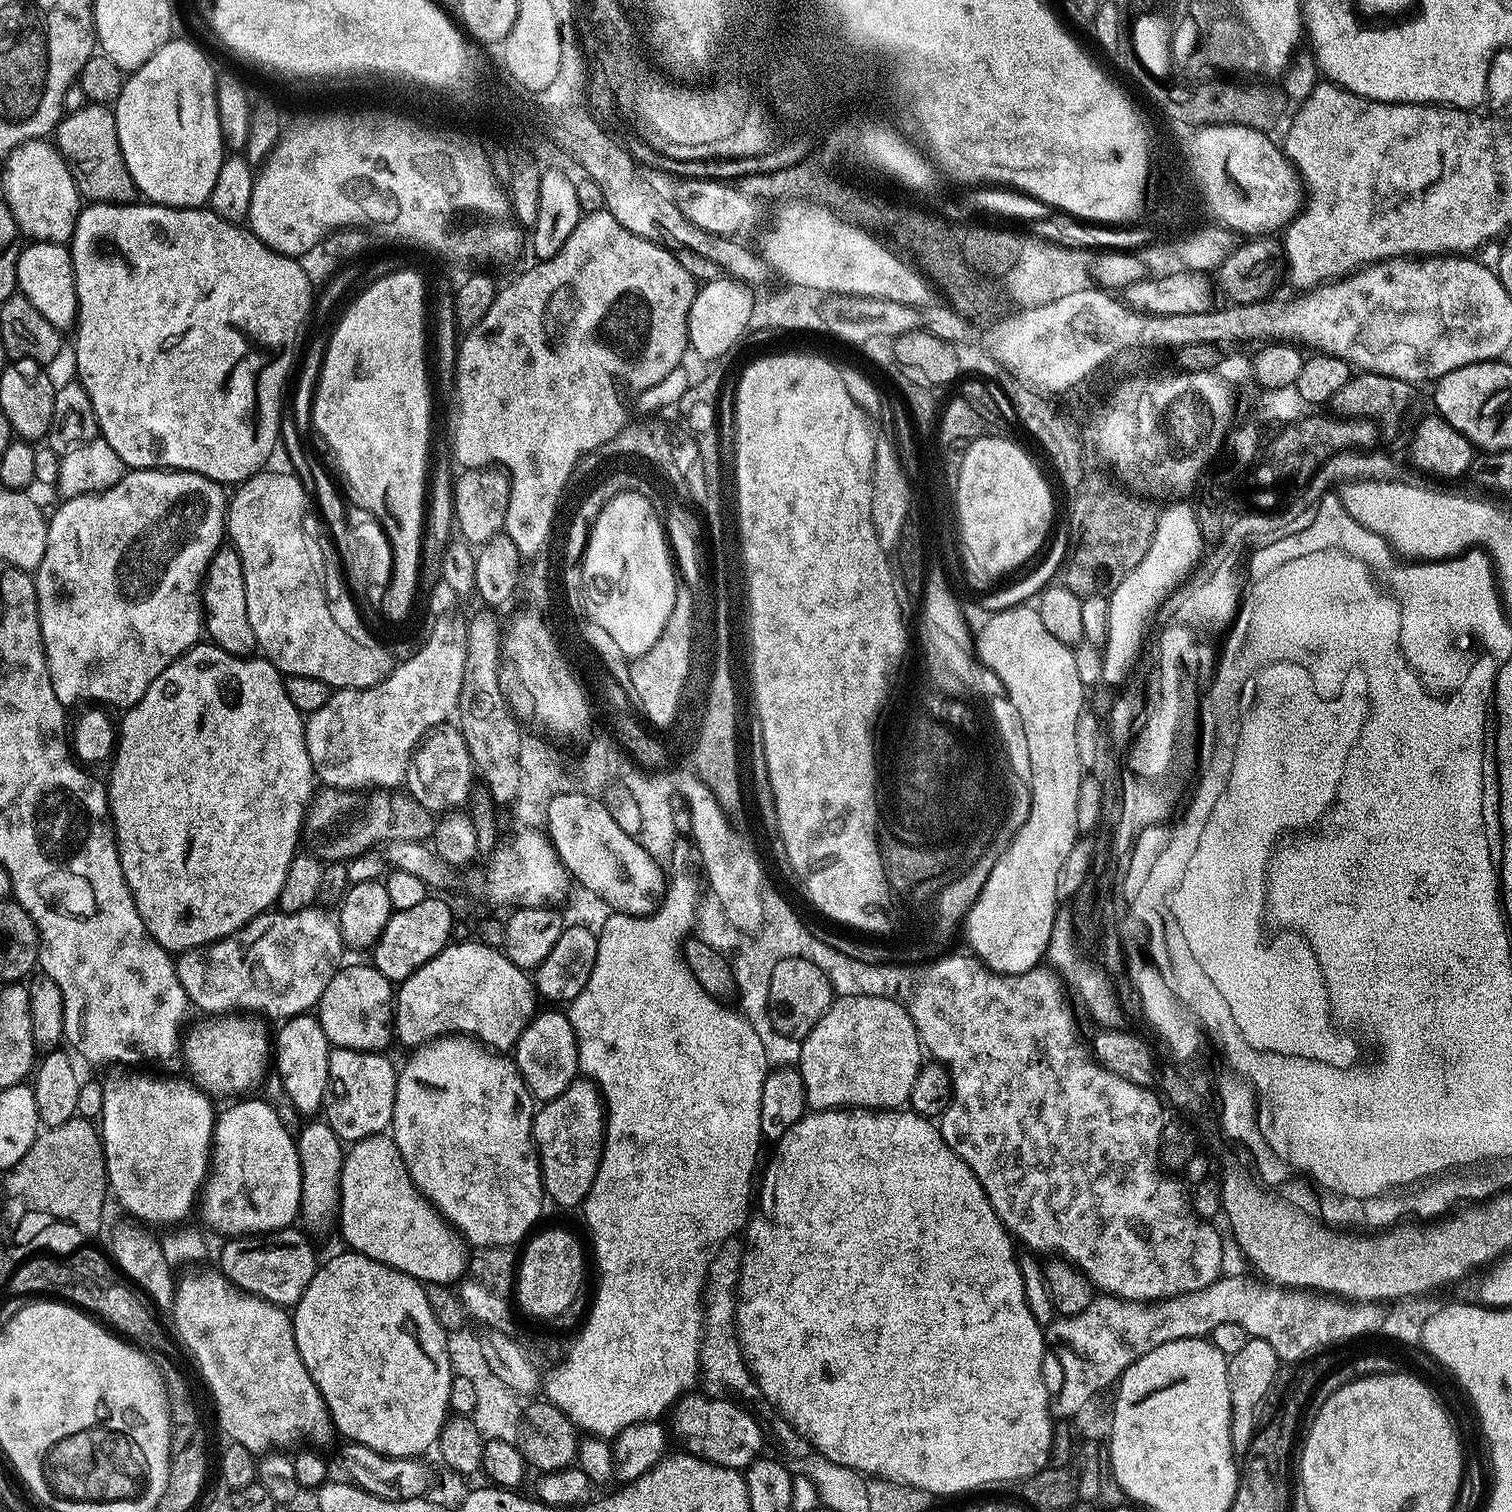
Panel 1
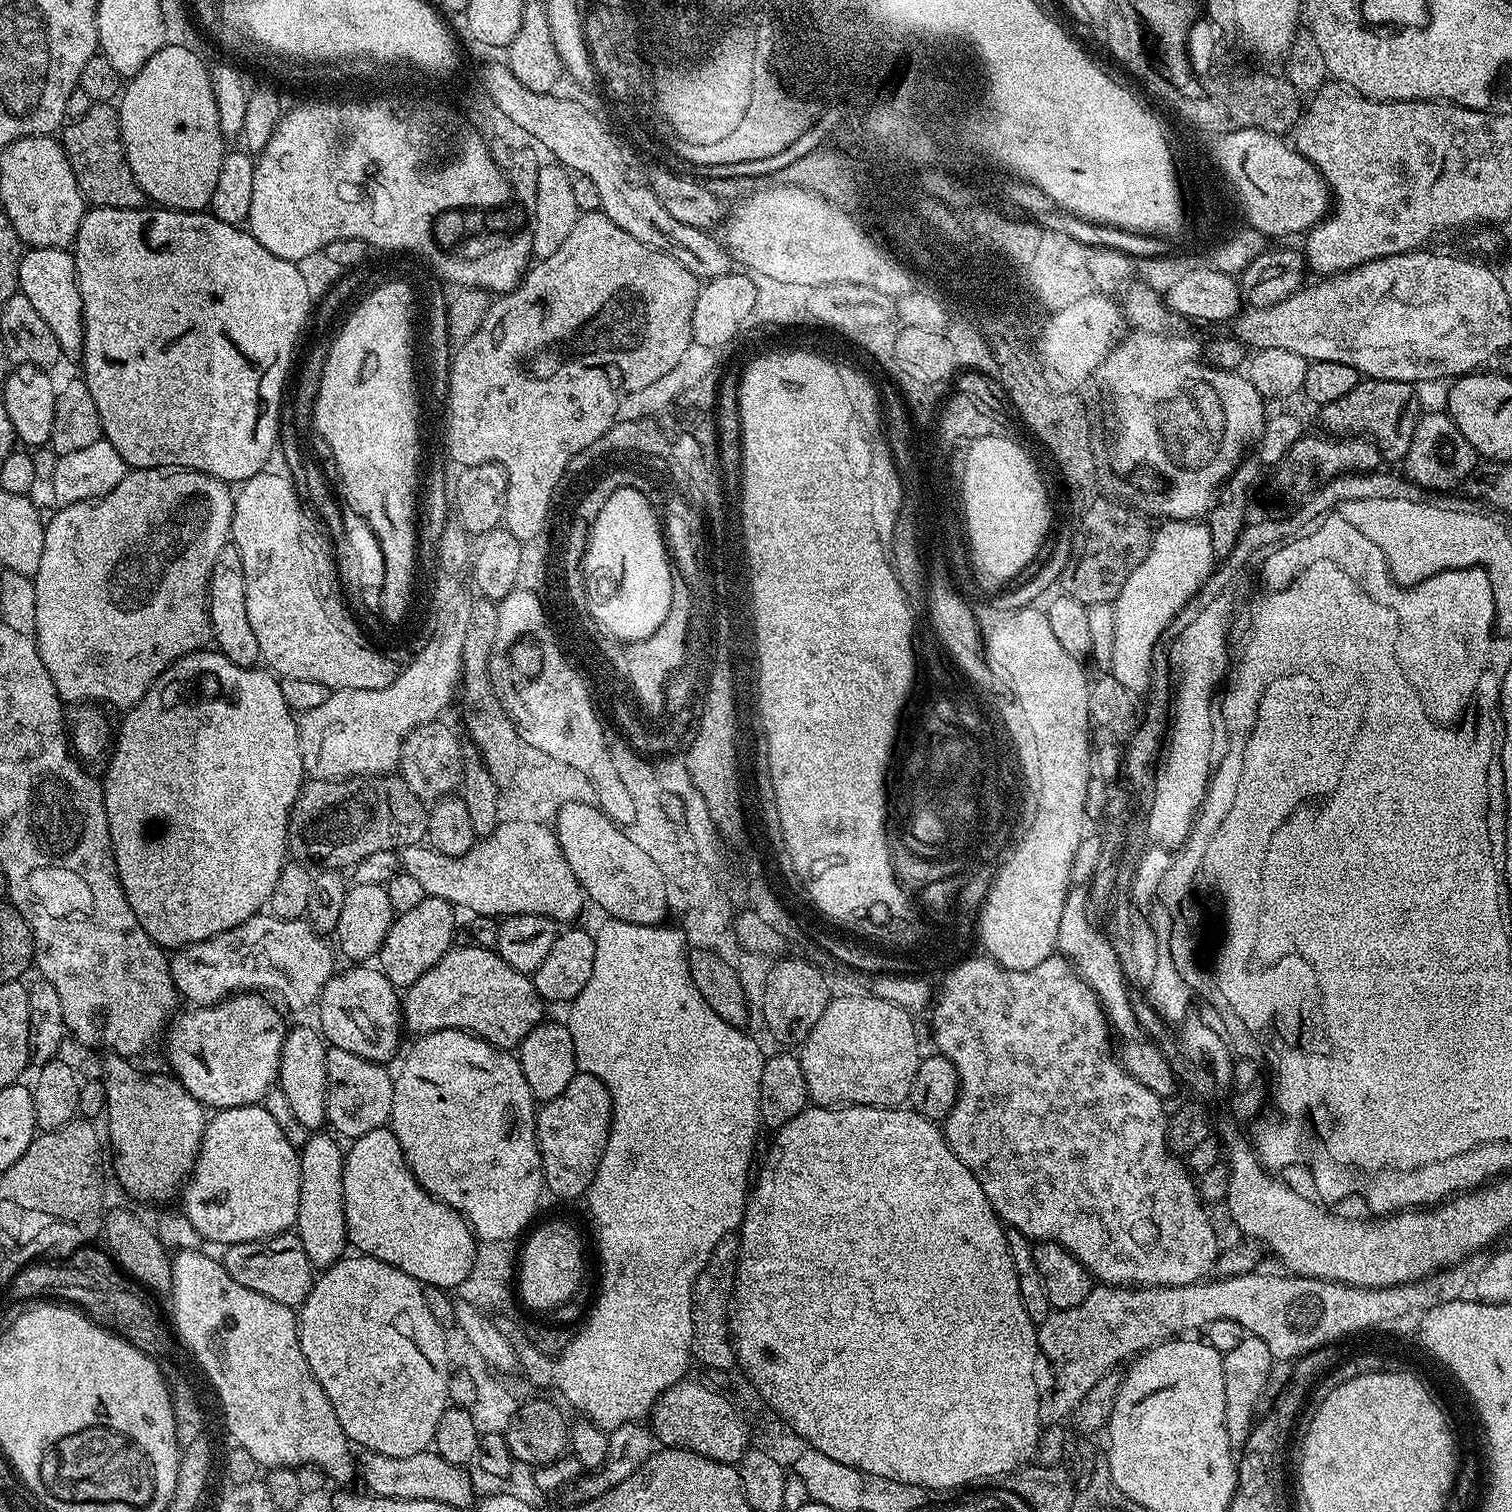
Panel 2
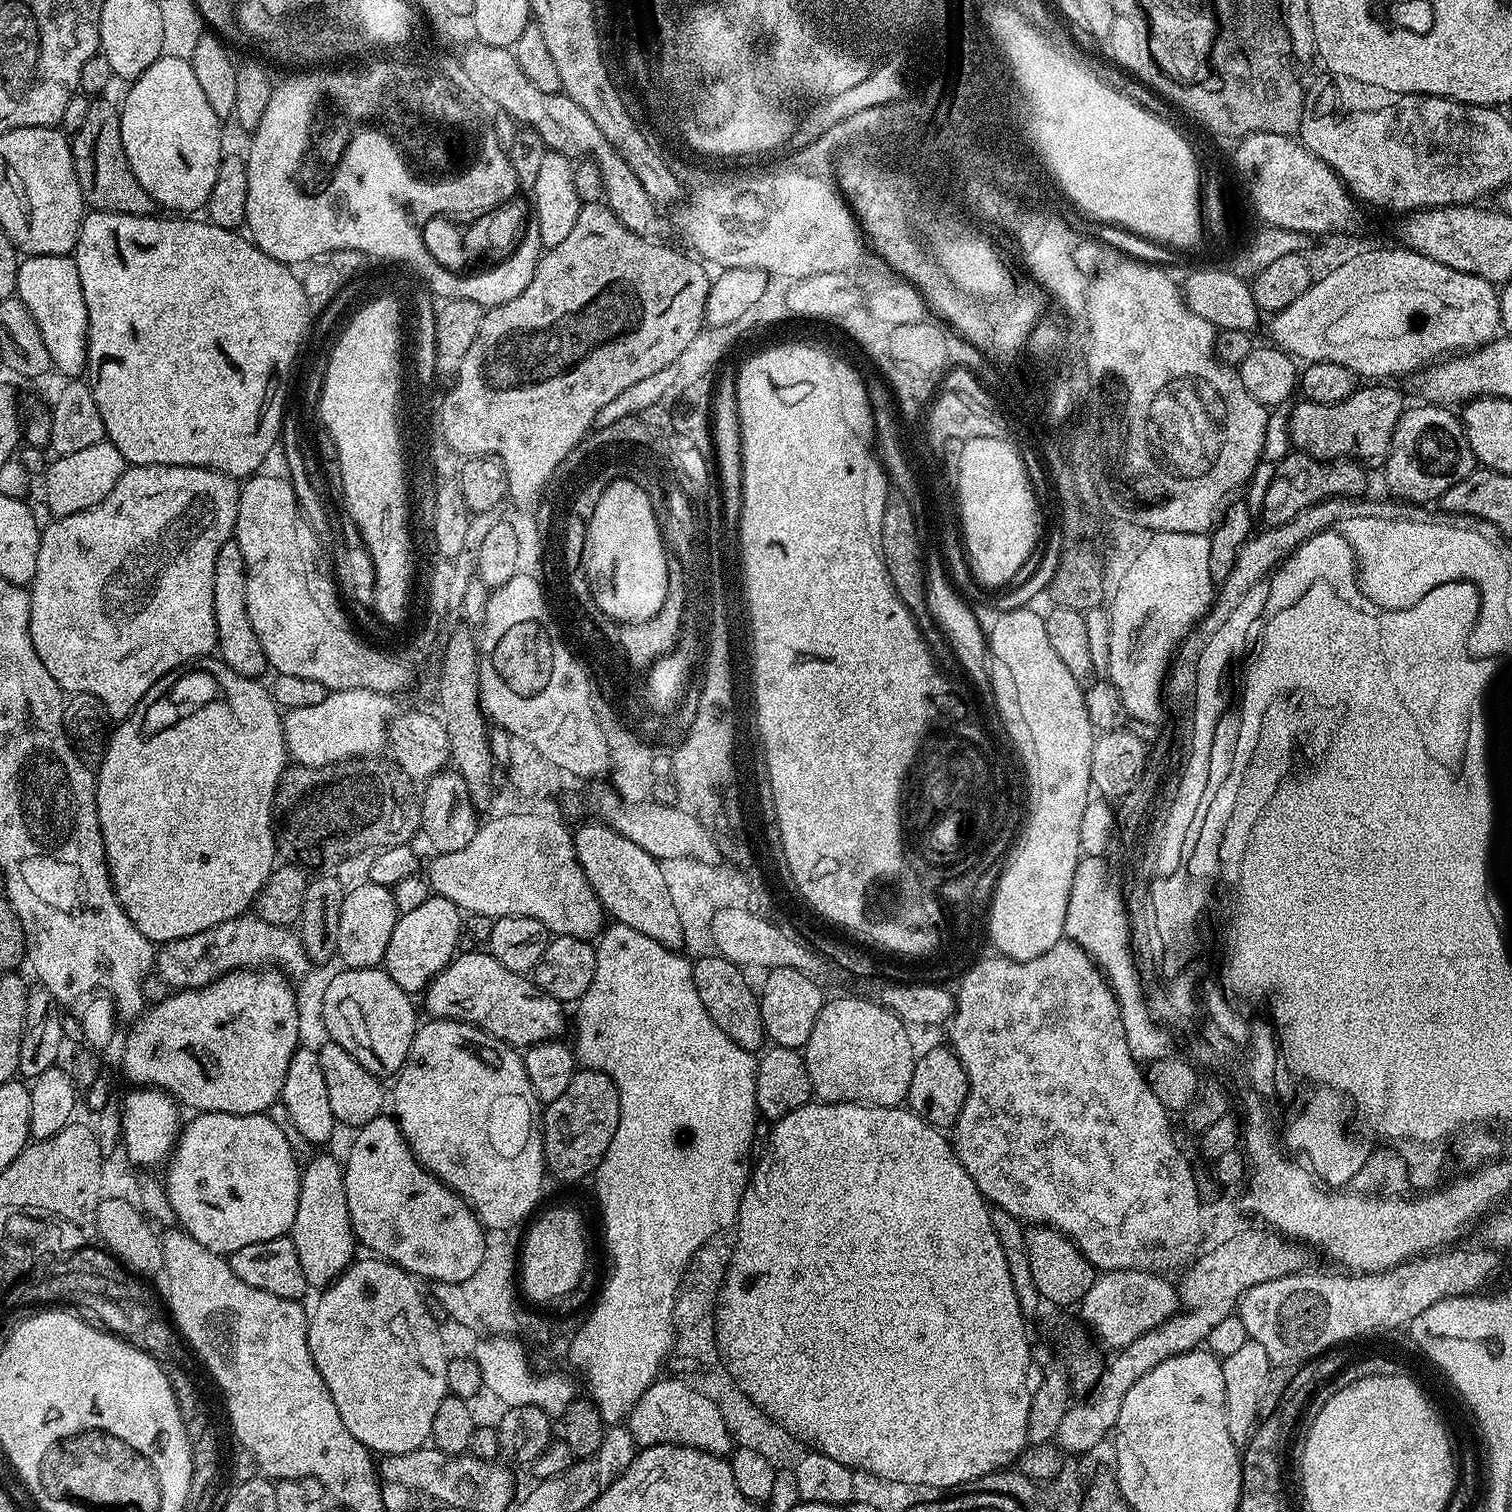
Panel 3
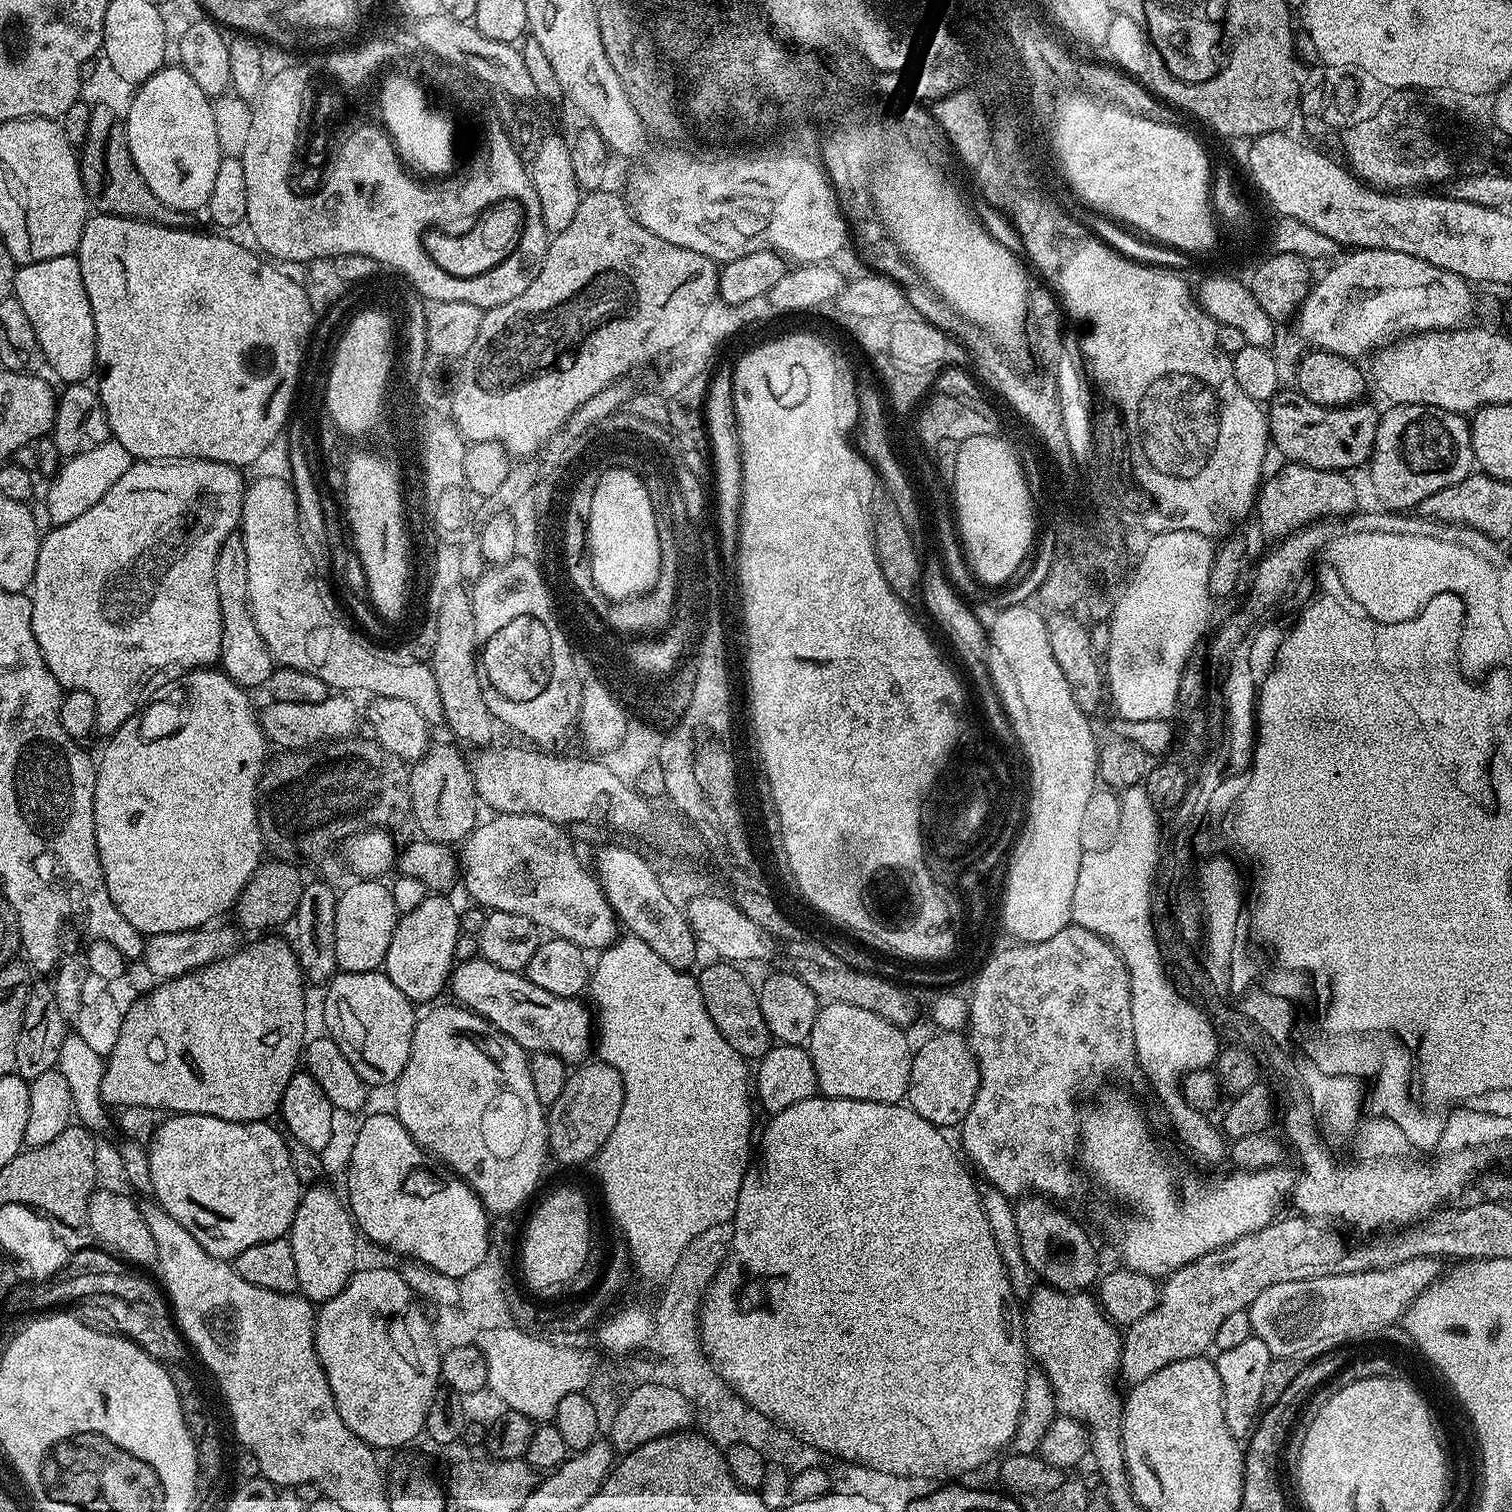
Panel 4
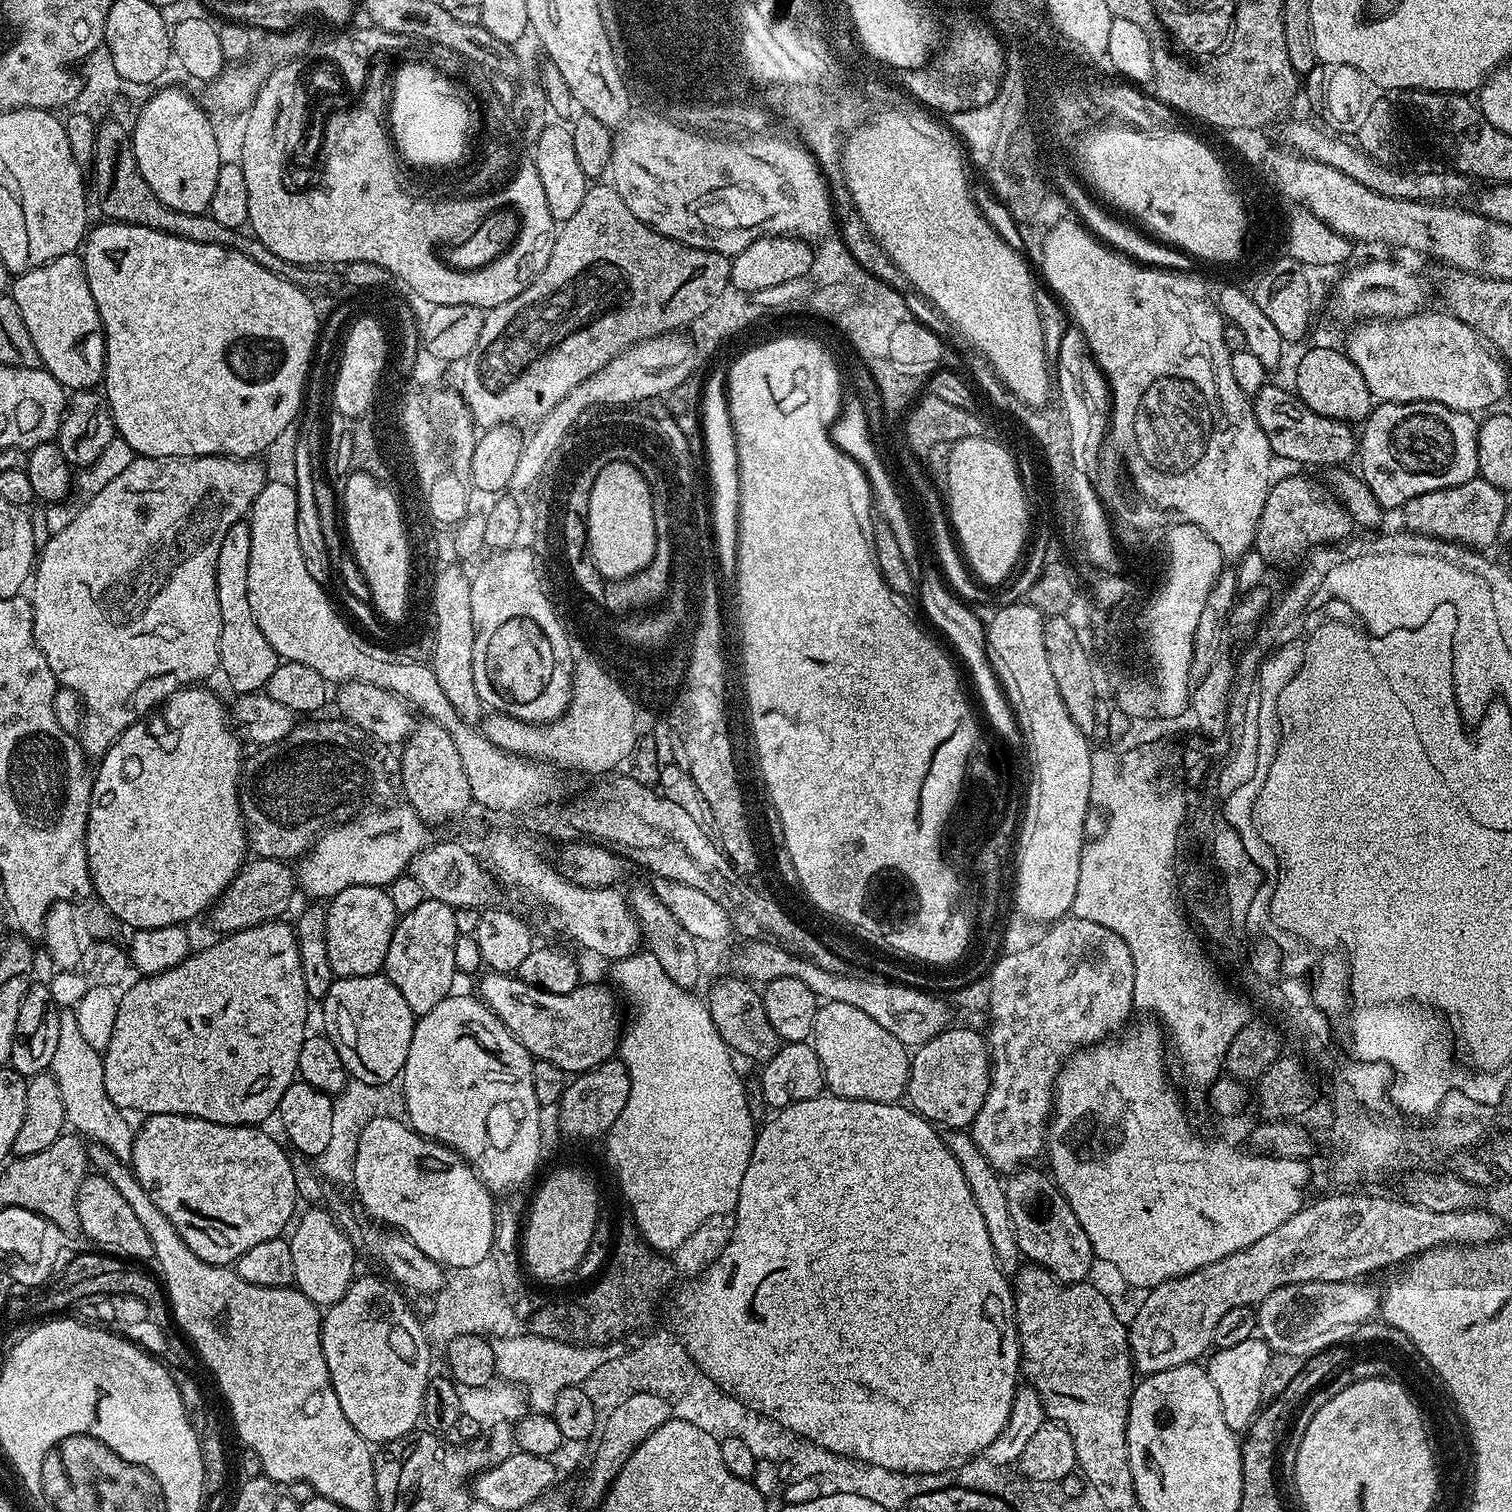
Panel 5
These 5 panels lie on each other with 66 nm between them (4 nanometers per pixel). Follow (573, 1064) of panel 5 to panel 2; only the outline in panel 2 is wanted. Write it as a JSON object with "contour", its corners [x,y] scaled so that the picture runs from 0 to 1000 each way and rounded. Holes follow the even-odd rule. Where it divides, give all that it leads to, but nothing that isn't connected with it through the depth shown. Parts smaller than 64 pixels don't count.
{"contour":[[[300,626],[296,628],[296,630],[291,634],[288,638],[284,642],[282,642],[282,644],[279,644],[279,647],[276,647],[271,652],[266,659],[266,670],[267,670],[267,679],[270,680],[274,684],[280,684],[281,683],[289,683],[290,681],[295,681],[296,680],[306,680],[308,683],[311,683],[313,685],[317,686],[319,688],[322,688],[323,690],[326,690],[328,693],[333,693],[334,694],[339,694],[343,691],[344,688],[348,687],[348,684],[351,684],[352,680],[354,680],[360,674],[360,667],[361,667],[360,662],[358,661],[356,657],[354,657],[354,653],[352,651],[351,647],[347,644],[341,643],[334,636],[328,628],[324,627],[315,627],[314,626],[309,626],[310,627],[304,627]]]}

